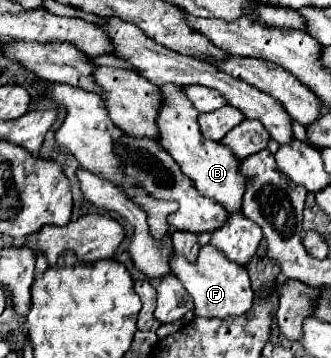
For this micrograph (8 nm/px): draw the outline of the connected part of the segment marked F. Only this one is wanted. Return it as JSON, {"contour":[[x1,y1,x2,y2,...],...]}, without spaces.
{"contour":[[205,245,199,251,199,259,195,263,189,263,181,255,171,255,169,263,171,263,171,273,177,275,177,279,193,297,197,317,209,317,209,319,239,317,249,313,249,309,253,307,253,291,251,291,251,281,245,267,225,259,225,255,215,251,211,245]]}

